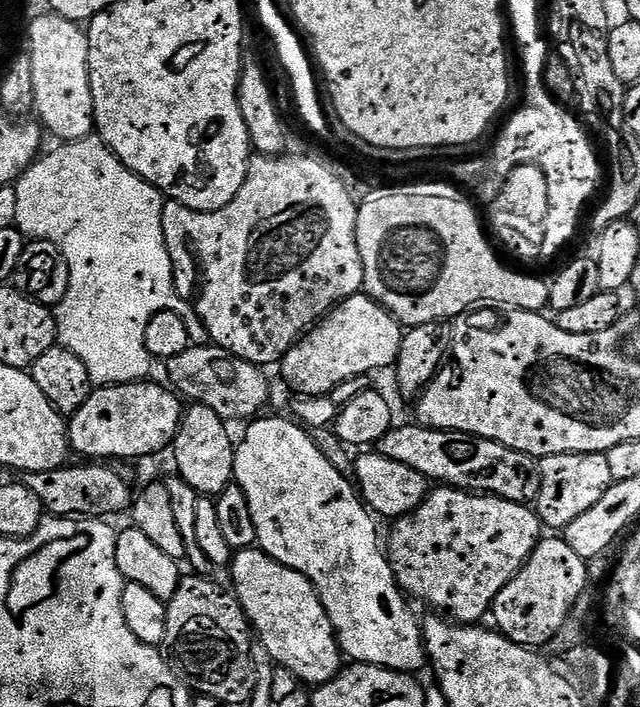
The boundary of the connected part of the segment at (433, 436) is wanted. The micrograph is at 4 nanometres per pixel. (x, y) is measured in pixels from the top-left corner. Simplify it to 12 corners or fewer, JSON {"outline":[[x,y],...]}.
{"outline":[[392,427],[378,451],[440,486],[525,505],[540,460],[490,438]]}

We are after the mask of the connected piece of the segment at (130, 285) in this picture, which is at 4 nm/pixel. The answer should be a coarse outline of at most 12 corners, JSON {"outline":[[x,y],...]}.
{"outline":[[93,134],[20,173],[15,227],[70,266],[56,335],[93,385],[147,381],[176,312],[165,197]]}

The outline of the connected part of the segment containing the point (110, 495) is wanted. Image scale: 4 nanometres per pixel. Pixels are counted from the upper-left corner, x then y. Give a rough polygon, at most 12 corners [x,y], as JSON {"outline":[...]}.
{"outline":[[104,462],[25,472],[52,518],[112,518],[134,488]]}

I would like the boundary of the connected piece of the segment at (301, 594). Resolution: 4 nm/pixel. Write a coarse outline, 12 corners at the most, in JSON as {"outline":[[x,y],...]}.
{"outline":[[259,547],[231,587],[279,667],[311,686],[342,653],[316,587]]}

